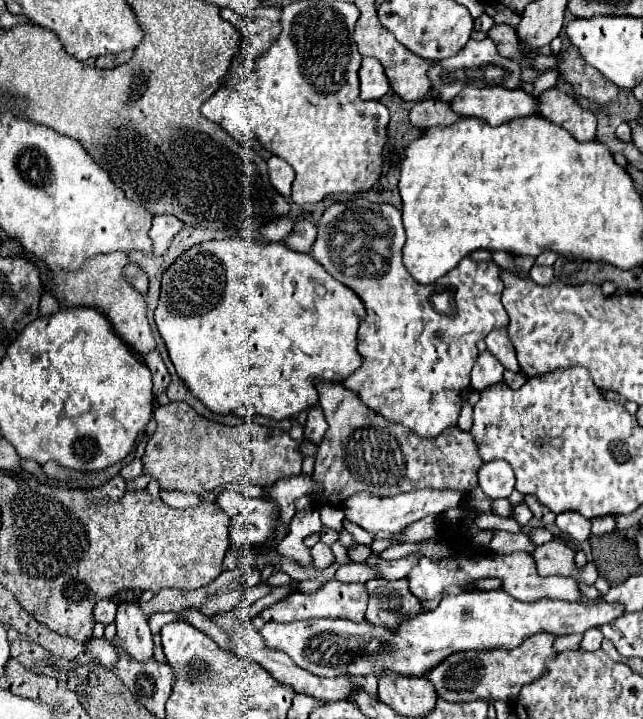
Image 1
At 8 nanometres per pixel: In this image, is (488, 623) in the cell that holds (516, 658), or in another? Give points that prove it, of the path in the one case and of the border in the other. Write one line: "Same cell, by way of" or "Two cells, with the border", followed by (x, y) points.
Two cells, with the border (427, 674), (441, 663), (443, 659), (446, 659), (453, 653), (498, 648), (511, 650), (542, 630), (553, 632), (558, 636)

